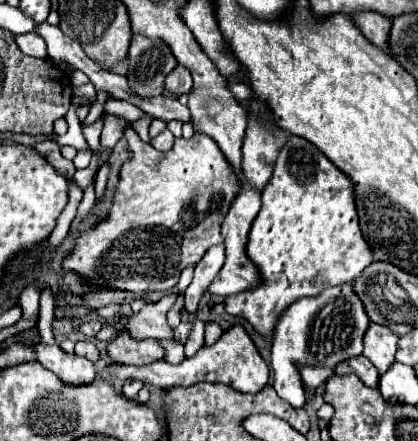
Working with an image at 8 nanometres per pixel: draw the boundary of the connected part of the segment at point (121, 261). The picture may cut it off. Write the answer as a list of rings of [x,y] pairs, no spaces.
[[[131,125],[125,131],[125,139],[131,143],[133,155],[121,169],[121,181],[109,219],[101,221],[93,231],[77,239],[75,251],[63,261],[63,267],[77,271],[89,283],[133,291],[141,297],[151,291],[167,293],[179,281],[179,267],[183,271],[185,267],[199,263],[209,247],[223,243],[221,223],[229,213],[235,193],[241,191],[241,181],[225,155],[215,145],[215,141],[203,133],[195,133],[191,139],[179,137],[173,149],[167,153],[157,151],[149,143],[143,143]]]

